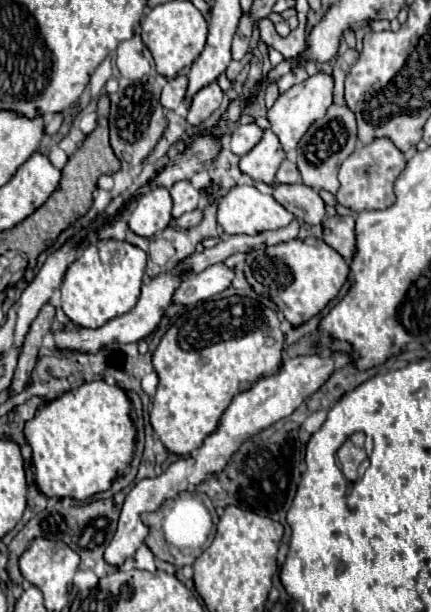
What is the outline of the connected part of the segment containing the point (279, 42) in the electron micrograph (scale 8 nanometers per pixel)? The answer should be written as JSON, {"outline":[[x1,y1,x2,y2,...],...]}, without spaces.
{"outline":[[262,18,262,20,258,22,258,26,260,26,262,40,264,40,270,48,278,50,286,60,288,60,288,58,298,58,298,56,300,56,300,50,304,50,304,46,306,46,304,28,296,28,296,30,292,30,286,38,282,38,282,36,278,36,278,32,274,30,274,24,272,24,270,20]]}

